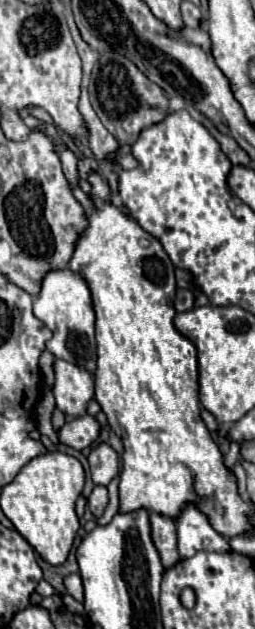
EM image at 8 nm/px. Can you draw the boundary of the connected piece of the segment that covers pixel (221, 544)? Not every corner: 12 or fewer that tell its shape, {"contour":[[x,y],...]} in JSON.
{"contour":[[195,503],[177,517],[181,559],[197,551],[231,551]]}

